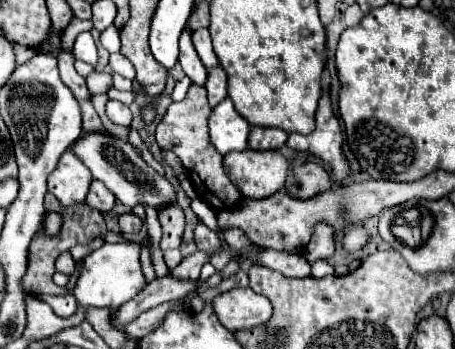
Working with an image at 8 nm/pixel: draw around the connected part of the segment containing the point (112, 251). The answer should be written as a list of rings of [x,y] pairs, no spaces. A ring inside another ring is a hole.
[[[104,243],[100,249],[90,251],[80,263],[80,275],[74,287],[78,311],[76,317],[78,323],[84,319],[82,309],[92,305],[92,307],[108,307],[110,311],[116,311],[122,301],[132,299],[142,287],[144,287],[144,277],[140,269],[140,245],[138,243]],[[110,297],[110,301],[106,299]]]

